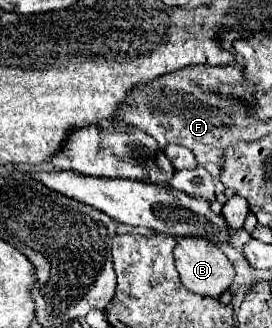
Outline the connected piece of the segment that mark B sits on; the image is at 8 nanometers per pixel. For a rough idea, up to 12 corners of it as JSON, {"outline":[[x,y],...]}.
{"outline":[[177,239],[181,283],[219,299],[235,269],[217,245]]}

